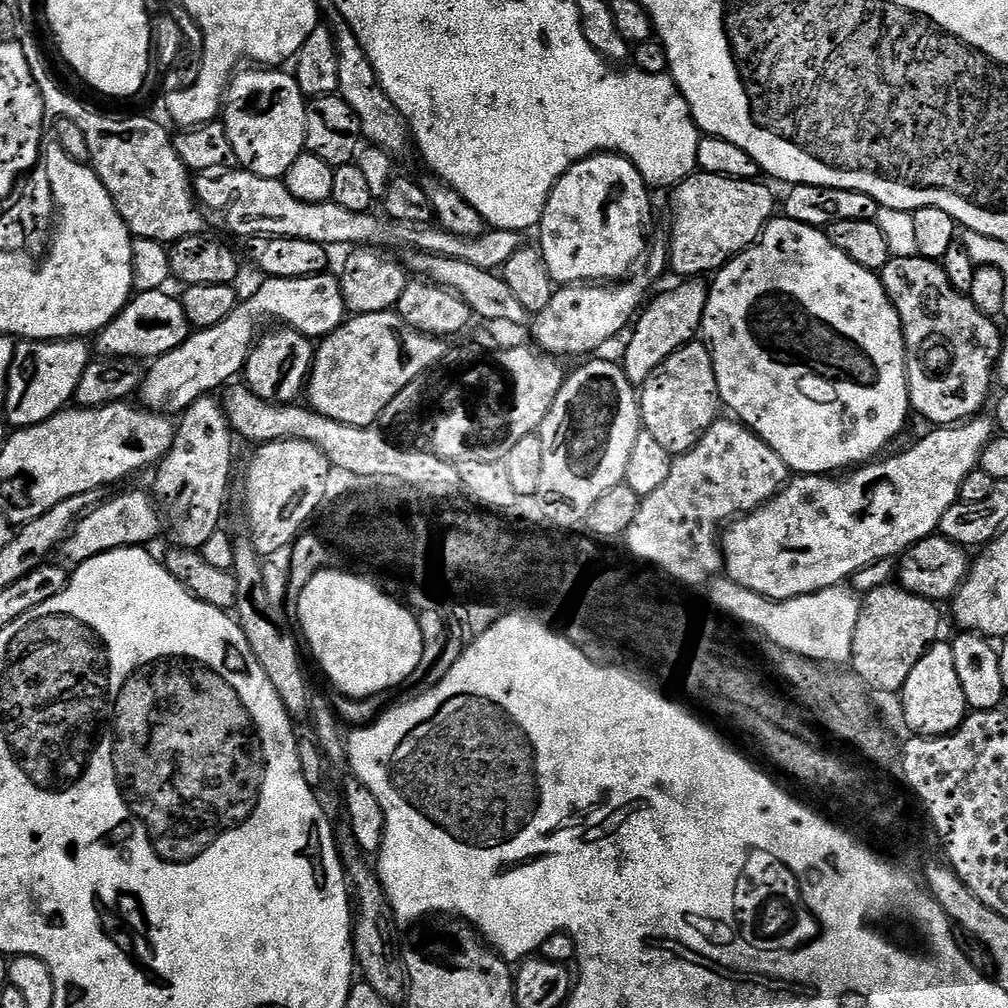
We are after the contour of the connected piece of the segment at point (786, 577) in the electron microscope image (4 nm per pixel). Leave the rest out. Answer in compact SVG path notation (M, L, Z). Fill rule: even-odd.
M973 418L955 426L933 427L931 429L932 433L924 437L914 448L910 448L906 452L900 452L897 456L890 457L889 460L880 458L875 462L865 463L863 466L857 467L851 474L848 474L853 474L853 476L848 476L845 480L836 480L840 478L829 478L827 475L797 475L789 486L781 488L768 503L760 505L751 514L740 518L744 520L737 519L735 522L727 525L727 528L729 527L728 533L725 536L723 533L722 536L722 556L727 564L727 575L735 580L737 584L741 584L744 588L749 588L750 591L764 596L767 600L793 600L799 596L810 596L817 592L822 592L825 588L835 588L843 585L845 581L855 576L856 573L861 572L866 566L873 564L875 560L887 560L889 558L899 557L901 554L907 552L913 544L917 544L919 540L925 540L928 536L933 535L939 529L940 520L946 514L946 510L950 510L953 504L960 500L960 487L962 486L962 482L966 482L966 478L971 472L977 471L984 450L988 446L989 440L993 439L994 436L993 421L991 419L984 419ZM764 540L768 540L768 564L760 564L764 560Z

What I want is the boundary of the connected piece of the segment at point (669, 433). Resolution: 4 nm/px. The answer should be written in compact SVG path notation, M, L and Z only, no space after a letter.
M684 344L659 364L638 392L640 423L658 446L669 454L683 454L697 444L722 412L714 362L707 344Z

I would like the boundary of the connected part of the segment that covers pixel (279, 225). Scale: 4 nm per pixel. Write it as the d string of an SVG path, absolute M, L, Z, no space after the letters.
M215 168L199 173L194 180L194 191L197 201L209 213L224 212L225 226L234 235L244 236L243 238L285 236L302 238L325 246L333 246L332 244L352 244L348 246L385 244L388 248L406 246L408 250L460 259L462 262L470 263L471 266L493 273L503 269L504 264L510 262L510 258L514 258L514 254L518 254L518 250L526 244L526 240L523 240L525 237L514 230L494 228L485 230L480 236L459 236L445 232L439 226L403 224L380 214L372 216L371 211L345 210L331 202L327 204L302 202L294 198L290 190L286 190L283 179L271 180L255 176L253 172L232 168Z

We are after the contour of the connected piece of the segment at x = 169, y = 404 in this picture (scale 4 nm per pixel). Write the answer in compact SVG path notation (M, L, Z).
M321 274L318 276L303 276L302 278L278 278L277 276L265 279L263 282L264 285L253 294L249 300L241 299L237 303L236 309L230 314L230 318L226 318L226 322L218 322L218 326L213 328L202 328L196 331L193 331L186 342L182 342L182 346L178 346L174 350L170 350L164 356L159 356L157 360L151 361L150 367L144 373L144 385L140 387L138 393L139 399L144 399L143 405L149 411L159 412L161 414L182 414L186 411L189 406L191 406L199 396L207 396L209 394L215 393L217 390L215 388L220 387L222 384L227 385L229 382L227 380L232 380L235 376L239 377L244 371L244 364L248 360L249 354L252 352L252 345L256 343L258 339L258 331L256 332L256 327L259 326L260 320L280 320L281 325L293 328L295 332L301 332L303 336L309 338L323 338L332 333L335 328L340 327L346 319L346 309L344 306L344 299L342 298L342 290L340 289L340 281L335 275L328 276L329 274Z

